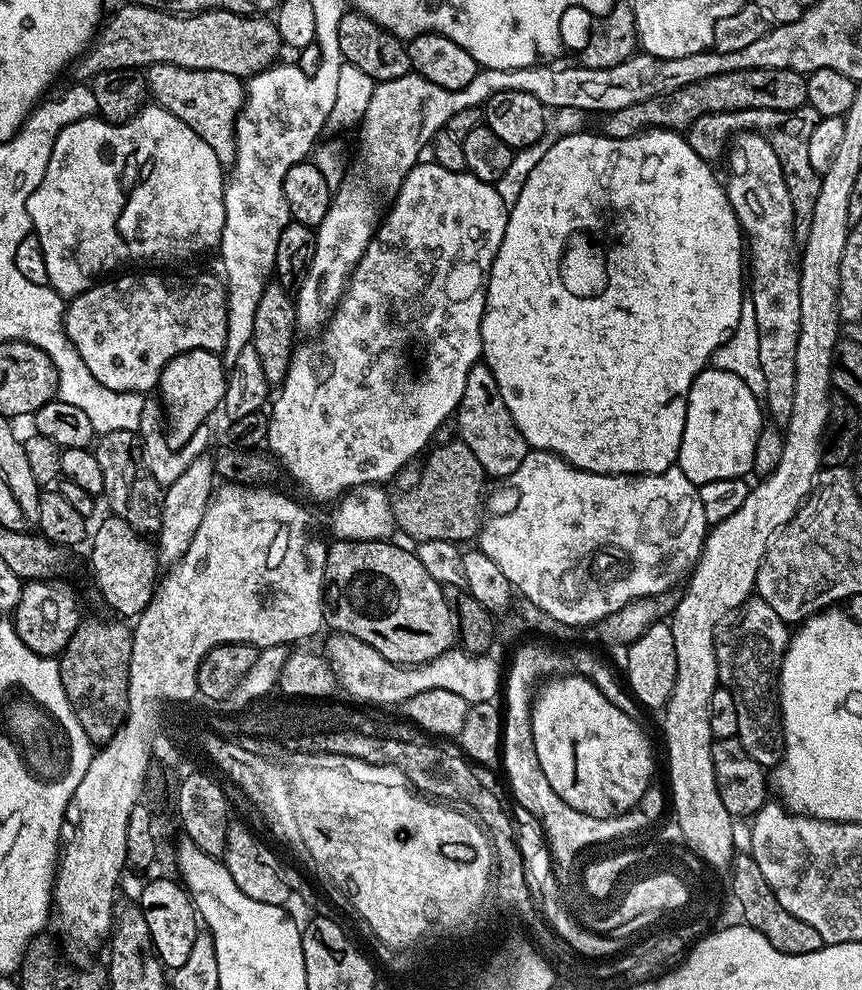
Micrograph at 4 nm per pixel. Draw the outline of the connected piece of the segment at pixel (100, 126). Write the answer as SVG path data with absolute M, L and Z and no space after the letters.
M145 106L145 107L143 107L143 108L141 108L141 109L140 109L140 111L139 111L139 112L137 112L137 113L136 113L136 115L135 115L135 116L131 116L131 117L130 117L130 119L129 119L129 120L124 120L124 121L123 121L123 122L122 122L122 123L120 123L120 124L111 124L111 123L110 123L110 122L109 122L109 120L106 120L106 119L103 119L103 118L97 118L97 117L96 117L96 116L87 116L87 118L86 118L86 119L84 119L84 120L79 120L79 121L78 121L78 122L74 122L74 123L73 123L73 124L71 124L71 125L70 125L70 126L66 126L66 127L65 127L65 128L63 128L63 129L62 129L62 130L61 130L61 131L60 131L60 133L59 133L59 134L58 134L58 138L57 138L57 139L56 139L56 141L55 141L55 142L54 142L54 150L50 150L50 162L49 162L49 163L48 163L48 165L47 165L47 166L46 166L46 174L45 174L45 175L44 175L44 177L43 177L43 178L42 178L42 182L41 182L41 183L40 183L40 185L38 185L38 187L36 187L36 189L35 189L35 190L34 190L34 194L30 194L30 198L29 198L29 199L28 199L28 213L29 213L29 214L30 214L30 222L31 222L31 223L32 223L32 232L33 232L33 233L34 233L34 235L35 235L35 236L36 236L36 237L37 237L37 238L38 238L38 242L39 242L39 243L40 243L40 245L41 245L41 246L42 246L42 258L46 258L46 274L47 274L47 275L48 275L48 283L47 283L47 285L48 285L48 287L49 287L49 288L52 288L52 289L54 289L54 290L55 290L55 292L56 292L56 293L58 293L58 294L59 294L59 296L63 296L63 297L65 297L65 298L71 298L71 297L74 297L74 296L77 296L77 295L78 295L78 294L82 294L82 293L83 293L83 292L84 292L84 291L85 291L85 290L86 290L86 289L88 289L88 288L90 288L90 287L92 287L92 285L93 285L93 284L95 284L95 283L97 283L97 281L99 281L99 280L100 280L100 279L101 279L101 277L103 277L103 276L104 276L104 275L105 275L105 274L112 274L112 273L115 273L115 272L116 272L116 271L117 271L117 270L120 270L120 269L116 269L116 270L115 270L115 268L120 268L120 267L122 267L122 266L123 266L123 264L144 264L144 265L140 265L140 266L156 266L156 265L152 265L152 264L176 264L176 263L178 263L178 262L179 262L179 260L192 260L192 259L194 259L194 258L195 258L195 256L200 256L200 255L202 255L202 254L203 254L203 252L208 252L208 251L210 251L210 250L211 250L211 248L212 248L212 251L213 251L213 249L215 249L215 248L216 248L216 247L217 247L217 245L219 245L219 243L220 243L220 239L221 239L221 238L222 238L222 226L223 226L223 225L224 225L224 223L225 223L225 222L226 222L226 206L225 206L225 205L224 205L224 185L225 185L225 183L226 183L226 168L225 168L225 165L223 165L223 164L220 164L220 163L219 163L219 162L218 162L218 154L214 154L214 150L210 150L210 146L206 146L206 142L202 142L202 138L198 138L198 134L194 134L194 130L190 130L190 126L186 126L186 122L182 122L182 118L174 118L174 114L170 114L170 110L166 110L166 109L165 109L165 108L161 108L161 107L159 107L159 106Z

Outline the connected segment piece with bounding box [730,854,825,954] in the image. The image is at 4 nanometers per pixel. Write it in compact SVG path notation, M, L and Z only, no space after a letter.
M737 855L730 865L731 872L732 892L736 895L741 910L744 911L743 923L758 930L758 934L767 938L770 946L774 946L786 954L810 954L824 947L822 934L818 934L818 930L814 930L814 926L802 922L802 918L794 918L794 914L790 914L782 908L778 898L774 896L774 890L770 890L770 882L766 882L762 870L758 870L758 862L754 862L752 855Z

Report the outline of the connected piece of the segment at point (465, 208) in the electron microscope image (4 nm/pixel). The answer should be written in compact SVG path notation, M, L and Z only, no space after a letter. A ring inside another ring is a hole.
M421 162L414 165L406 174L400 189L395 192L392 202L392 213L389 216L387 213L379 221L376 231L372 234L371 242L366 246L364 257L360 259L358 266L352 271L352 277L348 279L348 289L345 290L344 297L340 299L340 305L328 319L323 332L304 342L308 344L301 343L293 351L284 383L278 388L280 397L277 400L275 397L271 401L272 412L267 413L266 445L268 444L269 448L267 451L274 457L275 463L279 467L281 464L288 471L289 478L312 500L328 500L332 497L335 499L360 484L387 485L387 480L394 479L420 451L423 453L433 443L432 435L447 420L449 423L453 419L456 409L462 402L462 394L466 394L466 378L470 378L470 370L475 364L481 363L484 354L482 314L486 306L488 275L494 266L498 246L502 246L502 238L506 234L509 205L502 202L495 184L482 182L467 170L462 172L446 170L446 166L435 162L429 162L429 164ZM415 340L421 340L424 343L424 369L421 370L420 376L414 377L412 381L403 380L404 355Z

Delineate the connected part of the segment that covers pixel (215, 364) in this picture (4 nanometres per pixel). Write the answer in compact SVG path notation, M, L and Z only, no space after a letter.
M206 350L184 351L163 368L158 385L158 398L165 418L164 437L170 450L180 450L196 436L200 426L223 405L227 367L223 357Z

